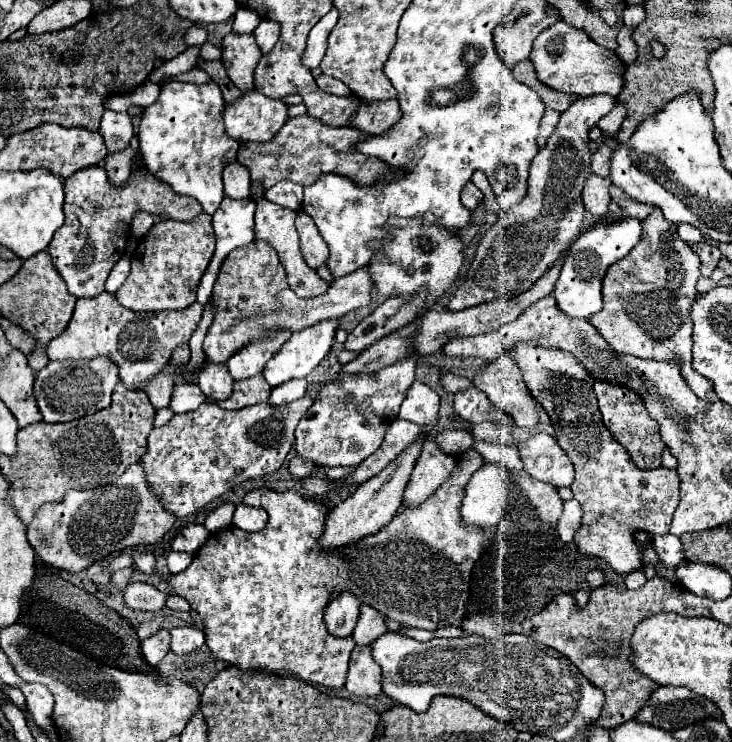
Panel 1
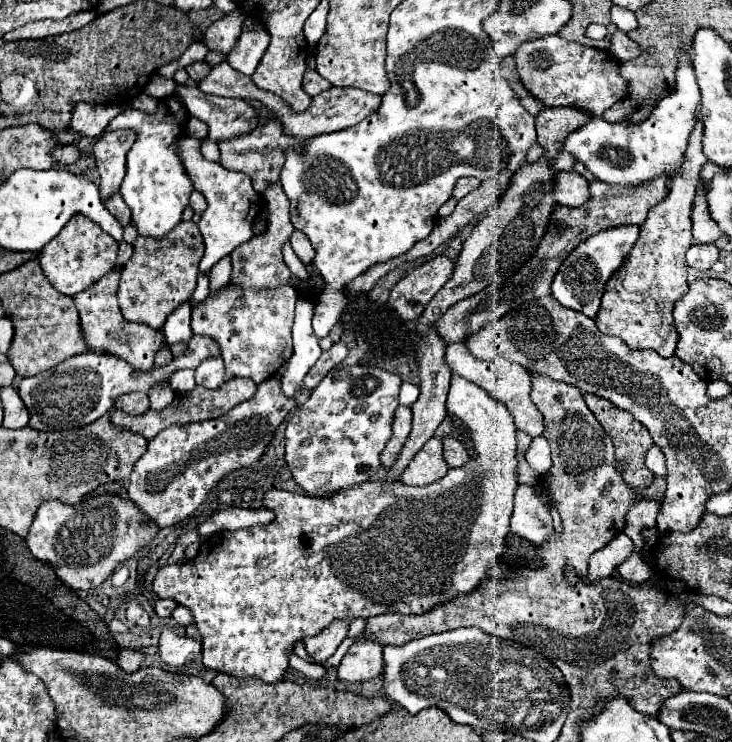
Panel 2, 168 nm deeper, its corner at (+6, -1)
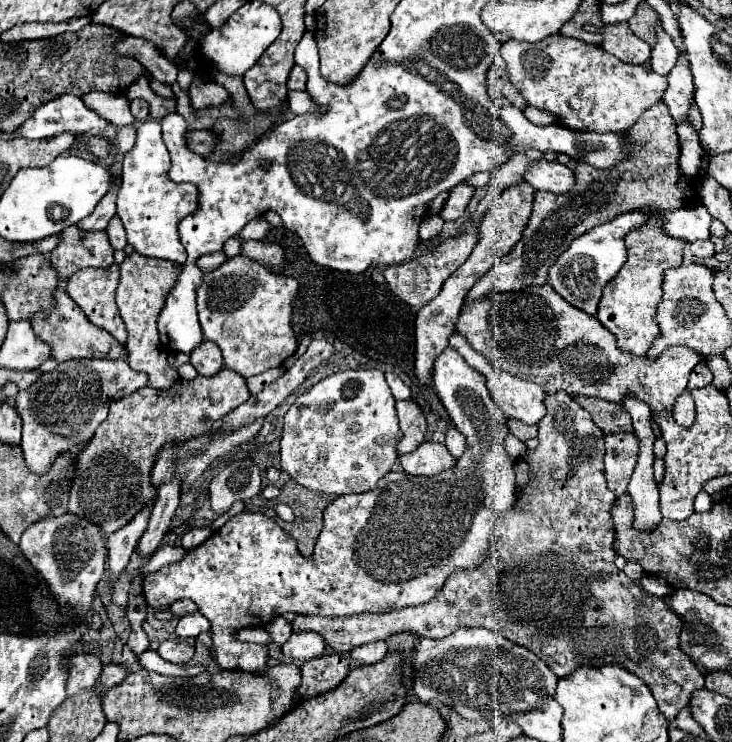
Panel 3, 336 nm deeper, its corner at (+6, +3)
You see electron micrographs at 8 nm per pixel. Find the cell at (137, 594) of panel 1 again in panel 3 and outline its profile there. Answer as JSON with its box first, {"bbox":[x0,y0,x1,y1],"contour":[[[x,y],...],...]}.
{"bbox":[168,599,196,617],"contour":[[[180,599],[180,601],[174,601],[168,609],[170,609],[172,615],[182,617],[182,615],[186,615],[186,613],[196,611],[196,605],[194,605],[194,601],[190,601],[190,599]]]}

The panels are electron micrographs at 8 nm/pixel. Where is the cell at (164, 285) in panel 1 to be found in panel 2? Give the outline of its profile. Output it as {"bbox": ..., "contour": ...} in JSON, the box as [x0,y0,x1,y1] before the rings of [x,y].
{"bbox":[118,221,202,329],"contour":[[[194,221],[178,223],[162,241],[138,237],[130,261],[122,267],[118,301],[126,321],[144,323],[162,329],[166,317],[194,293],[198,277],[198,261],[202,259],[202,235]]]}

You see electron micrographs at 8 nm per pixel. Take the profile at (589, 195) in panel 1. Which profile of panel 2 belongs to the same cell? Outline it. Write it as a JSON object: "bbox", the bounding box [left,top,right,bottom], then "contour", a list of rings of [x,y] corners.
{"bbox":[552,171,590,207],"contour":[[[576,171],[570,173],[558,173],[554,177],[554,189],[552,189],[554,199],[560,205],[568,205],[568,207],[580,207],[590,199],[590,189],[588,189],[588,181],[578,175]]]}

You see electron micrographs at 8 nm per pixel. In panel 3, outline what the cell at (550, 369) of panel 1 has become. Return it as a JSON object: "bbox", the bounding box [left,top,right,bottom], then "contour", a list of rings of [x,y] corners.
{"bbox":[292,393,704,721],"contour":[[[552,393],[552,395],[546,395],[544,399],[544,405],[546,405],[546,415],[542,417],[542,421],[538,423],[538,449],[536,451],[530,451],[526,453],[518,463],[516,463],[516,503],[514,507],[504,515],[500,517],[500,525],[496,527],[498,531],[498,539],[494,541],[492,549],[490,549],[490,555],[486,557],[486,561],[474,569],[474,571],[456,571],[444,585],[444,589],[438,593],[438,597],[434,597],[430,603],[424,603],[424,605],[418,605],[418,607],[404,607],[404,609],[396,609],[396,611],[384,611],[384,613],[360,613],[360,615],[350,615],[350,617],[304,617],[304,615],[298,615],[296,621],[292,623],[292,629],[294,631],[318,631],[320,635],[324,635],[326,643],[330,649],[334,651],[350,651],[358,645],[366,645],[366,643],[374,643],[374,641],[384,641],[392,635],[398,635],[398,633],[414,633],[418,637],[430,637],[430,639],[440,639],[440,637],[446,637],[450,635],[456,627],[470,627],[470,625],[476,625],[476,627],[486,627],[486,629],[492,629],[496,633],[502,633],[502,637],[506,639],[512,639],[514,643],[530,649],[534,655],[538,655],[542,661],[546,661],[550,665],[550,669],[562,679],[562,677],[568,677],[570,673],[574,673],[574,669],[580,669],[580,667],[602,667],[602,665],[622,665],[624,669],[628,669],[630,673],[634,673],[636,677],[640,677],[648,689],[652,691],[656,703],[658,703],[658,709],[660,713],[668,719],[668,721],[674,721],[678,711],[682,707],[688,705],[690,701],[690,693],[698,691],[704,687],[704,675],[694,669],[696,665],[692,665],[692,661],[678,649],[678,635],[680,635],[680,627],[682,627],[682,621],[676,613],[670,611],[670,607],[666,605],[664,599],[660,597],[654,597],[650,593],[646,593],[636,581],[632,581],[624,571],[618,571],[616,565],[614,565],[614,551],[612,551],[612,541],[614,541],[614,521],[612,521],[612,507],[614,507],[614,501],[616,501],[616,495],[608,489],[606,485],[606,477],[604,477],[604,433],[602,429],[598,429],[598,425],[594,425],[590,413],[586,413],[586,409],[582,409],[574,397],[570,397],[570,393]]]}

